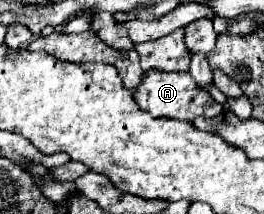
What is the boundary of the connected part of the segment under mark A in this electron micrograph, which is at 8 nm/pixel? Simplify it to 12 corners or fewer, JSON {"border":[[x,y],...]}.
{"border":[[151,69],[133,91],[153,117],[193,121],[223,107],[189,73]]}

